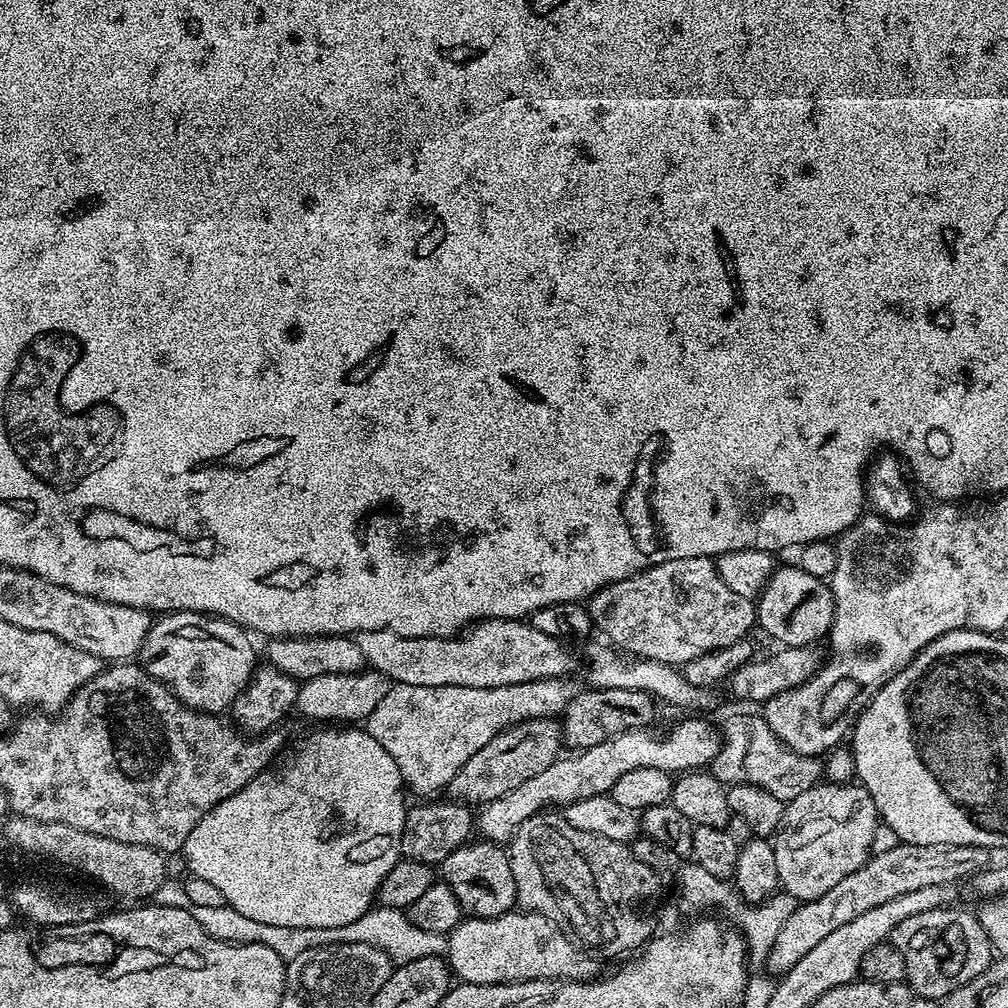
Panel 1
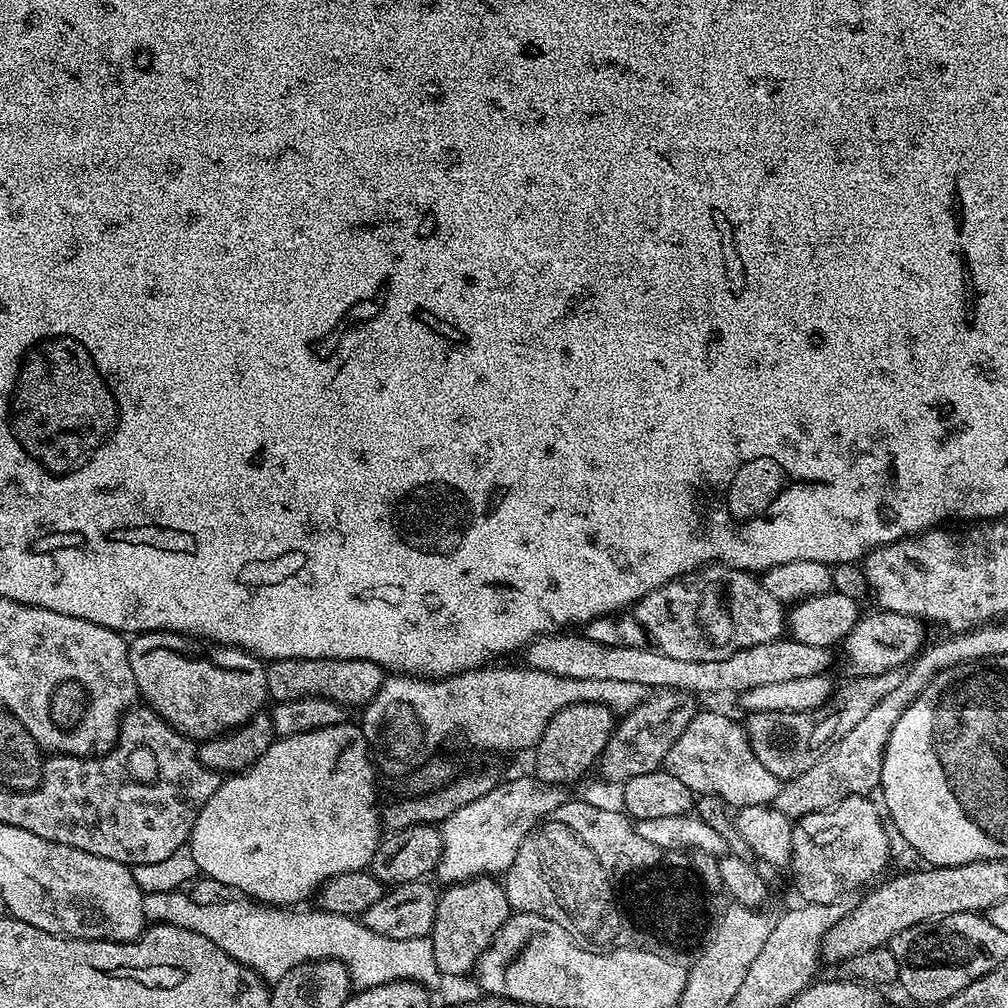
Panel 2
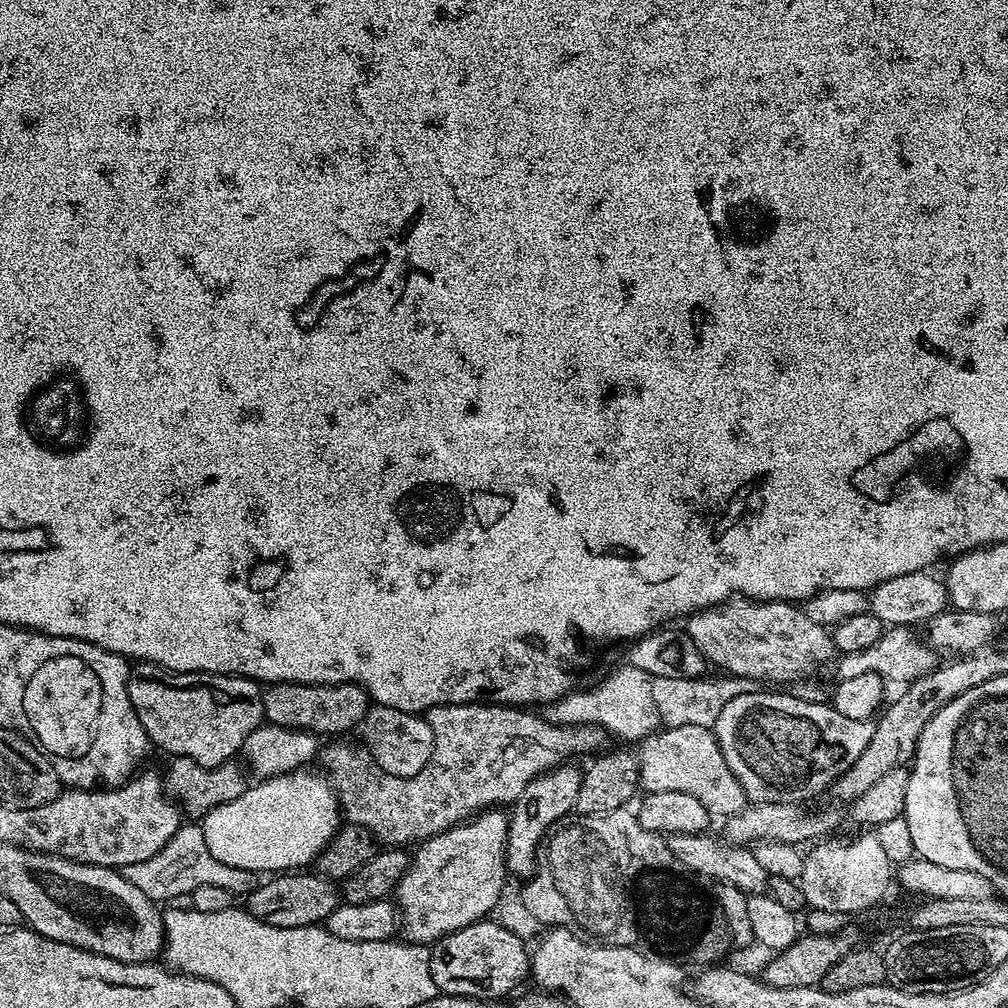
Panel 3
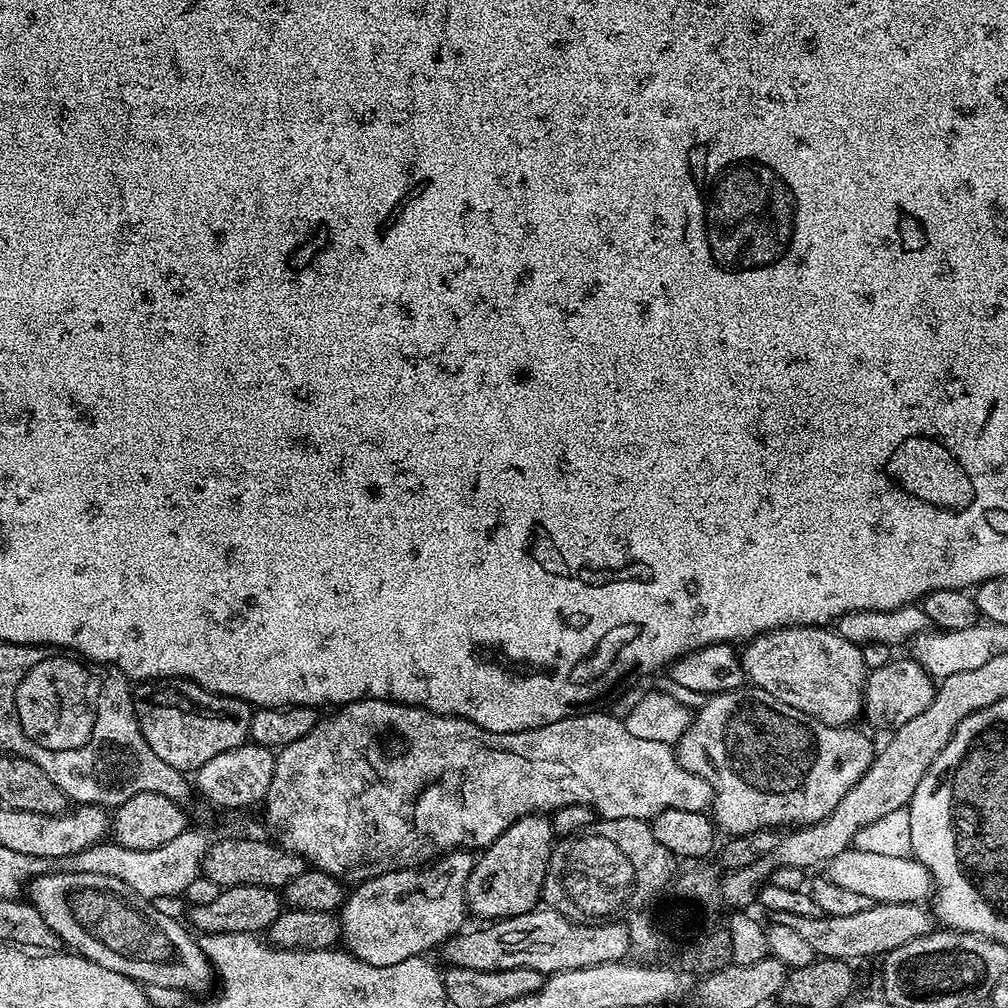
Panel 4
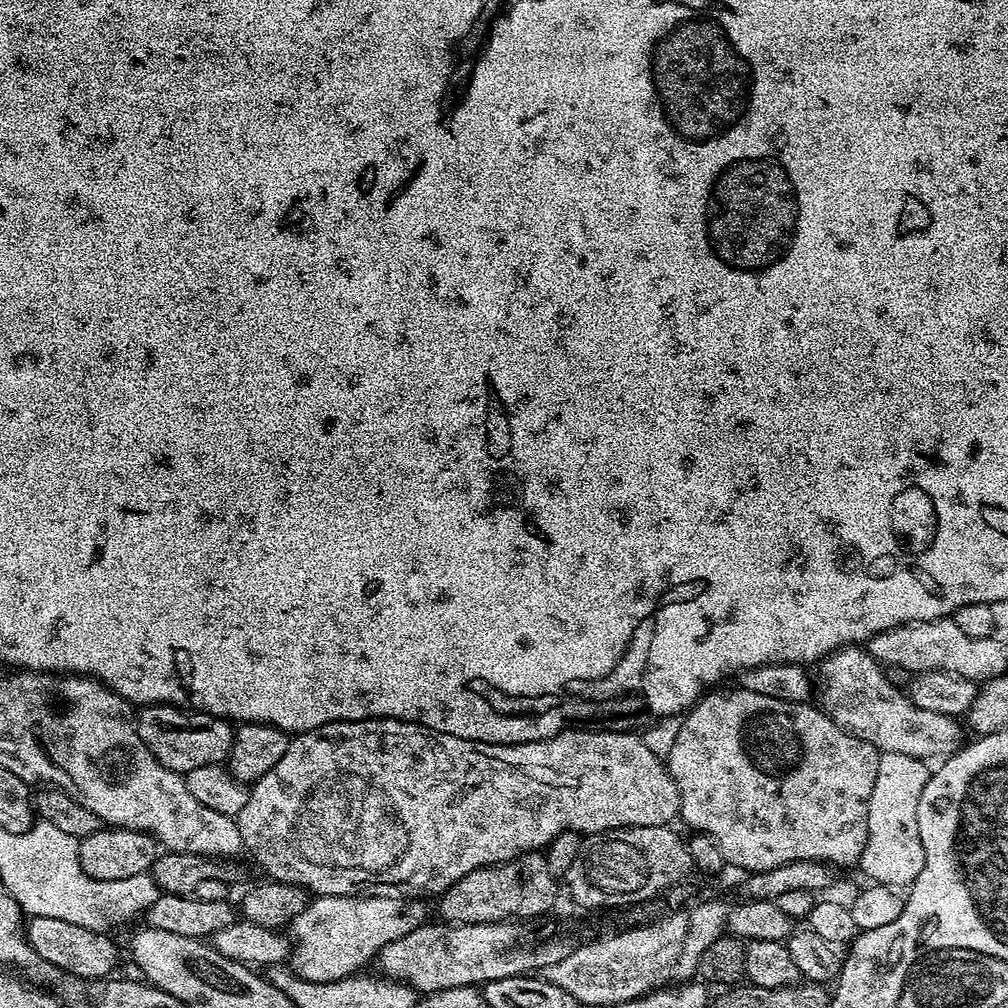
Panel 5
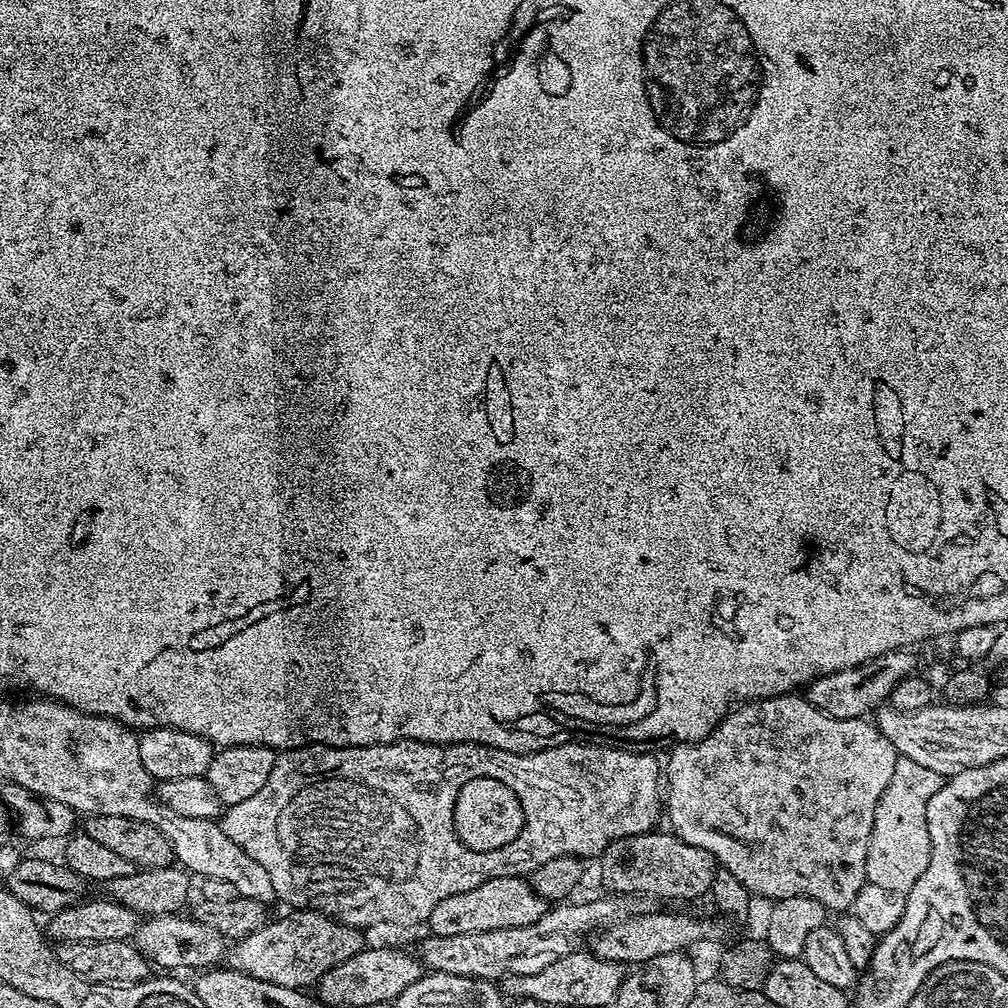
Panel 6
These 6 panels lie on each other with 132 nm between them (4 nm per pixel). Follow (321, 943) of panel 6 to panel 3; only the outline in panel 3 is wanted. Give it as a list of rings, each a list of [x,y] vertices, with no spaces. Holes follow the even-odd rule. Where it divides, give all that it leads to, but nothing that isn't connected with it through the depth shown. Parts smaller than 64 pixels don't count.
[[[485,810],[475,818],[428,837],[415,849],[416,856],[414,852],[394,891],[398,920],[407,943],[431,946],[446,934],[462,930],[491,913],[488,911],[504,892],[508,818],[507,811]]]

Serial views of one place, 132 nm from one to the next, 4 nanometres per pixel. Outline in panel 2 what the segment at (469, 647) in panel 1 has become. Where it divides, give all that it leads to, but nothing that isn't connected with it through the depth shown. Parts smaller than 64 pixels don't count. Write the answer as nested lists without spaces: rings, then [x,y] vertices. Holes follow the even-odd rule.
[[[549,634],[532,641],[526,649],[527,667],[562,678],[636,682],[647,690],[672,689],[700,698],[724,696],[727,692],[739,694],[754,690],[754,686],[787,682],[789,678],[818,676],[829,671],[833,655],[826,648],[806,646],[806,642],[781,638],[762,646],[743,648],[718,662],[686,662],[682,658],[670,658],[651,646],[602,646],[602,642],[590,642],[590,638],[582,634],[568,635],[572,634]]]

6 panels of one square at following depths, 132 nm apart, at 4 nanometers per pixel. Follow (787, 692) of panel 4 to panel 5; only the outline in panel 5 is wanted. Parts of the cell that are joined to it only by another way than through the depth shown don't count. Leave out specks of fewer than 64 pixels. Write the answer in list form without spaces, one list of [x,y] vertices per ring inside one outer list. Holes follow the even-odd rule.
[[[860,646],[839,648],[832,655],[819,661],[820,680],[818,676],[818,701],[819,707],[842,730],[851,736],[862,738],[873,744],[880,752],[893,752],[894,754],[910,754],[914,758],[925,762],[932,762],[935,756],[947,758],[966,743],[966,728],[957,717],[946,714],[934,714],[934,710],[922,710],[914,706],[912,700],[899,687],[891,685],[886,680],[883,667],[877,664],[867,650]]]

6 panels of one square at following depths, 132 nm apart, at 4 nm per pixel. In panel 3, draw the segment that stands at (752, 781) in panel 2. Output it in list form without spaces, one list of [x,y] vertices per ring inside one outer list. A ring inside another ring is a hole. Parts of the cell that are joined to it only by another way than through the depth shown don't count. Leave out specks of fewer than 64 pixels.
[[[702,725],[665,727],[639,741],[639,787],[645,793],[679,790],[698,798],[713,817],[727,818],[738,814],[746,805],[746,797],[738,778],[726,766],[722,750],[711,727]]]

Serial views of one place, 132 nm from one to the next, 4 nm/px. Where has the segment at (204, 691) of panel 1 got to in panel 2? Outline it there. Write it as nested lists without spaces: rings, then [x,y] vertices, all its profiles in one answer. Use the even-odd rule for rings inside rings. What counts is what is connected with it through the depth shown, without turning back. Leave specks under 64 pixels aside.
[[[141,632],[131,637],[128,657],[139,699],[193,742],[241,728],[268,700],[265,661],[241,648],[204,643],[178,632]]]

